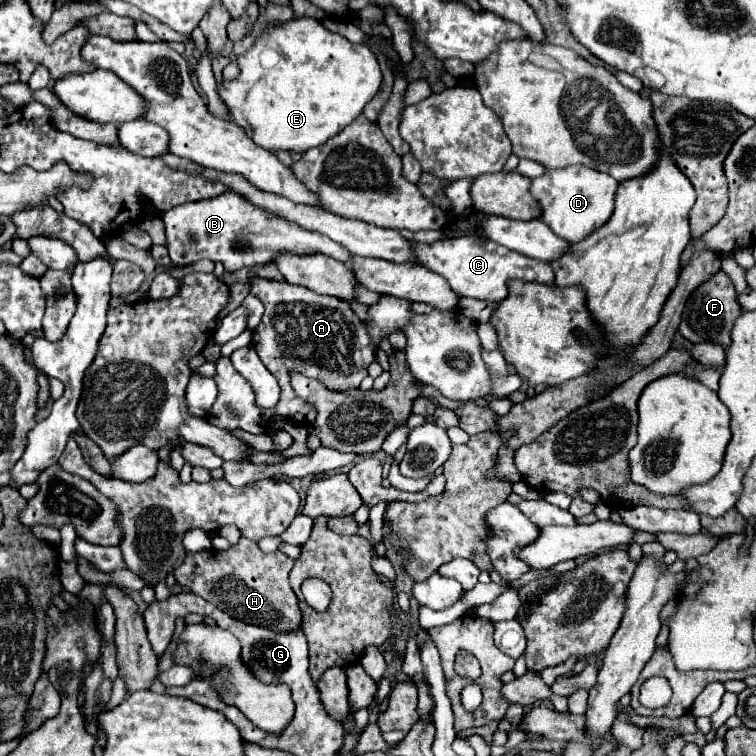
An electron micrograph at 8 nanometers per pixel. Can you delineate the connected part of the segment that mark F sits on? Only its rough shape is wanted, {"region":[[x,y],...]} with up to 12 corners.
{"region":[[714,273],[688,297],[678,333],[726,349],[742,313],[734,283]]}

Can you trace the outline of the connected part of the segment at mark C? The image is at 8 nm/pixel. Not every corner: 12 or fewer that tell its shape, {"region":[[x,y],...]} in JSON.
{"region":[[464,235],[414,243],[464,297],[500,303],[512,279],[554,285],[548,263]]}

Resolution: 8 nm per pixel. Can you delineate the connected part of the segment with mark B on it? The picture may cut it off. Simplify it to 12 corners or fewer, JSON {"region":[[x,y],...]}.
{"region":[[228,191],[162,215],[174,265],[280,253],[350,263],[330,237]]}

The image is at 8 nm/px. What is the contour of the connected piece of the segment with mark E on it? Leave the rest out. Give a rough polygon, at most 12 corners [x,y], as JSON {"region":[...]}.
{"region":[[318,19],[270,21],[218,95],[270,153],[350,125],[382,73]]}

